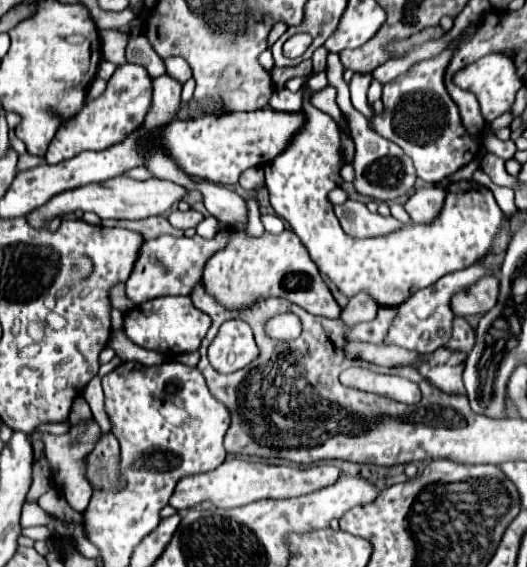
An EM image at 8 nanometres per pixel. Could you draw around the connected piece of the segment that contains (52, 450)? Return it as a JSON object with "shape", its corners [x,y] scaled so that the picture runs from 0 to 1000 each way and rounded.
{"shape":[[[178,739],[133,750],[133,757],[121,767],[99,767],[99,764],[80,767],[87,813],[95,817],[95,831],[102,838],[102,859],[121,869],[125,884],[148,905],[156,905],[163,898],[163,891],[171,884],[171,873],[175,873],[175,855],[163,845],[163,806],[171,802],[178,785],[190,778],[190,771],[194,771],[194,757]]]}

